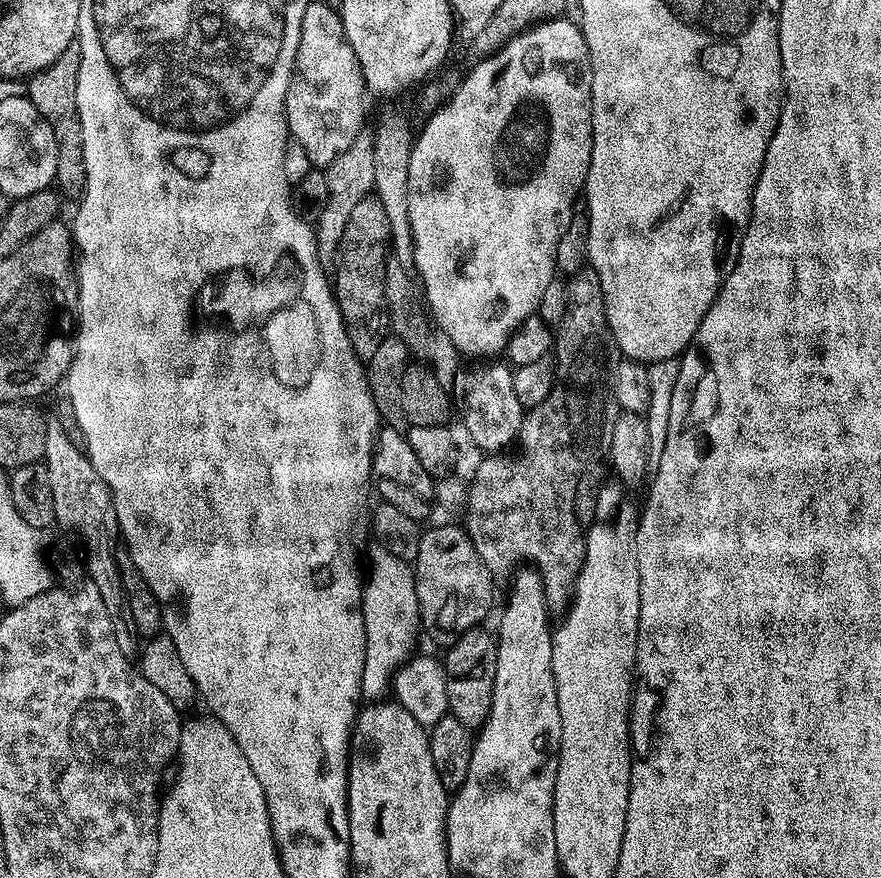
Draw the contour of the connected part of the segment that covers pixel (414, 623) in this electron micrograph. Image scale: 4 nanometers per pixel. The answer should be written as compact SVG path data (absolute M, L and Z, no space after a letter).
M377 547L375 551L372 569L366 572L364 601L360 611L366 630L366 658L360 691L368 702L380 702L389 695L393 676L413 655L418 644L416 635L419 637L422 632L413 565L402 558L394 558L394 554L385 548Z

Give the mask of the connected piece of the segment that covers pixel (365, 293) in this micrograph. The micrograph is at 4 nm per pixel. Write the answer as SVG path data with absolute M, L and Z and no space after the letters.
M370 194L362 202L358 202L358 206L354 206L350 214L350 222L346 222L346 230L342 230L340 243L334 248L336 252L336 280L334 276L336 301L344 319L346 334L350 338L356 355L364 362L378 351L378 346L382 346L382 342L390 334L388 314L384 303L384 275L386 274L386 262L390 255L391 235L390 218L386 218L386 206L382 206L382 202L376 199L375 195Z

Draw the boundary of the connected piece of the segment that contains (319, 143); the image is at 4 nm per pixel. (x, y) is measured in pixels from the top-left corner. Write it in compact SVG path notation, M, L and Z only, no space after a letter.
M305 3L302 14L302 30L296 51L296 65L292 67L292 81L286 90L284 113L288 123L289 137L295 147L306 154L309 165L317 169L327 169L329 164L338 158L359 136L364 124L364 96L366 89L364 79L358 66L358 58L354 58L354 50L344 33L339 11L328 4Z

